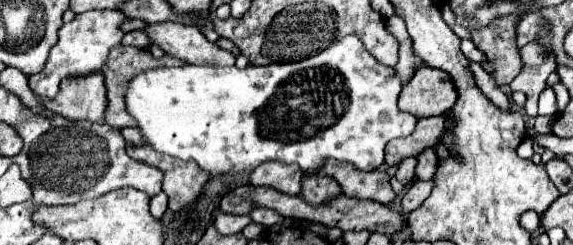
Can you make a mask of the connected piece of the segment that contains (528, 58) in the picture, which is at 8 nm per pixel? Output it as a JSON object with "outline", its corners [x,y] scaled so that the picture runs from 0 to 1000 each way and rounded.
{"outline":[[[939,176],[914,184],[908,200],[911,290],[890,339],[894,371],[918,380],[918,437],[925,437],[925,478],[935,478],[939,453],[939,388],[953,355],[953,322],[963,290],[970,290],[967,224],[953,224]]]}

